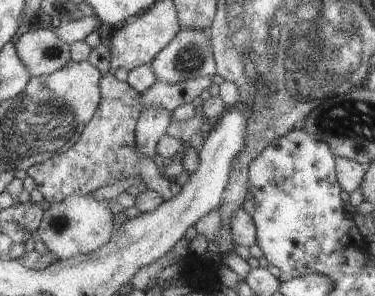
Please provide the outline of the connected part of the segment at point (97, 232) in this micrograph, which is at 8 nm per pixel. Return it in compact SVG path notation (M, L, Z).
M78 193L44 211L34 236L42 239L54 259L67 259L74 255L88 254L104 247L112 236L112 212L108 200L98 201L89 194Z

